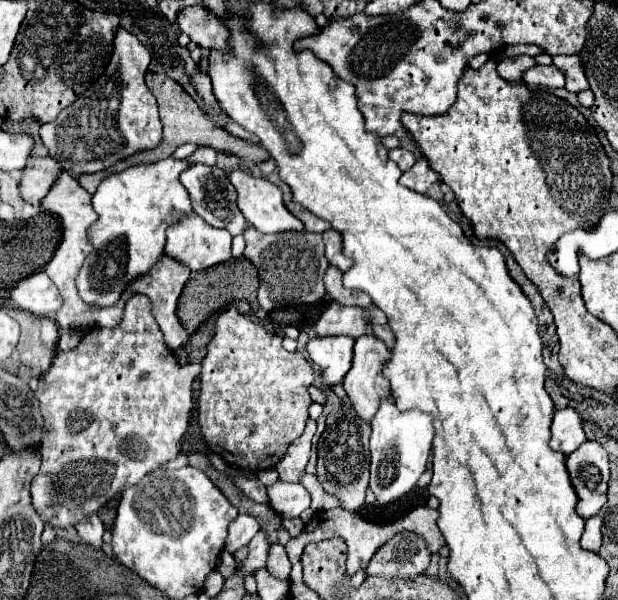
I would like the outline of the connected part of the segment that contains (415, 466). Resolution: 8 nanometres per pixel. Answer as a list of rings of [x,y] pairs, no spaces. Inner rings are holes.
[[[391,396],[381,398],[377,414],[371,420],[371,484],[377,502],[381,506],[405,496],[411,492],[419,476],[427,468],[427,458],[431,454],[431,440],[435,436],[431,416],[419,410],[401,412]]]

